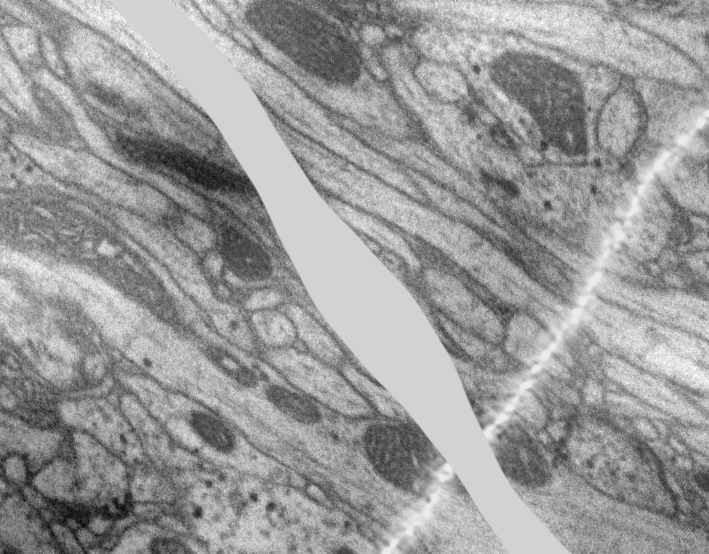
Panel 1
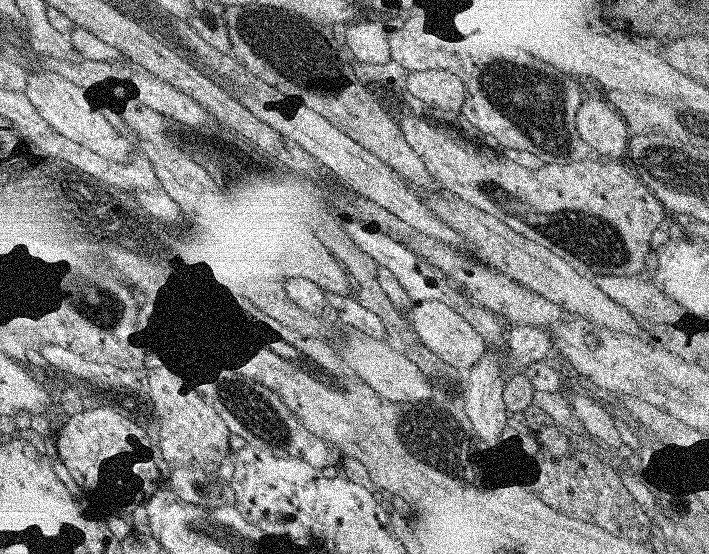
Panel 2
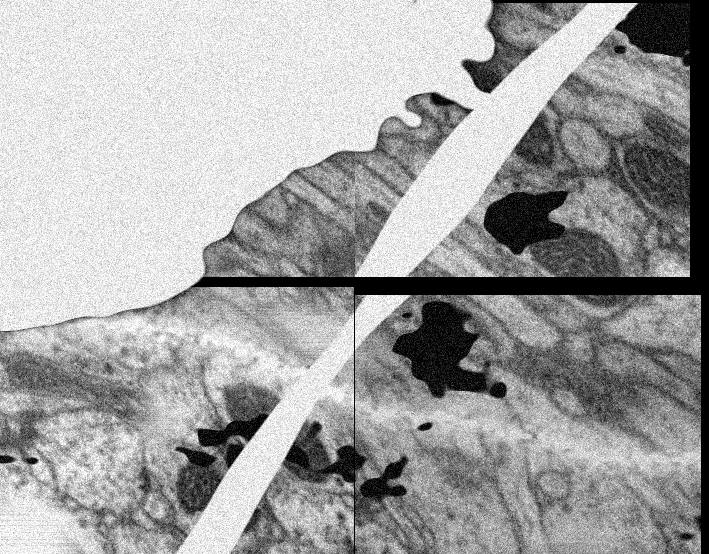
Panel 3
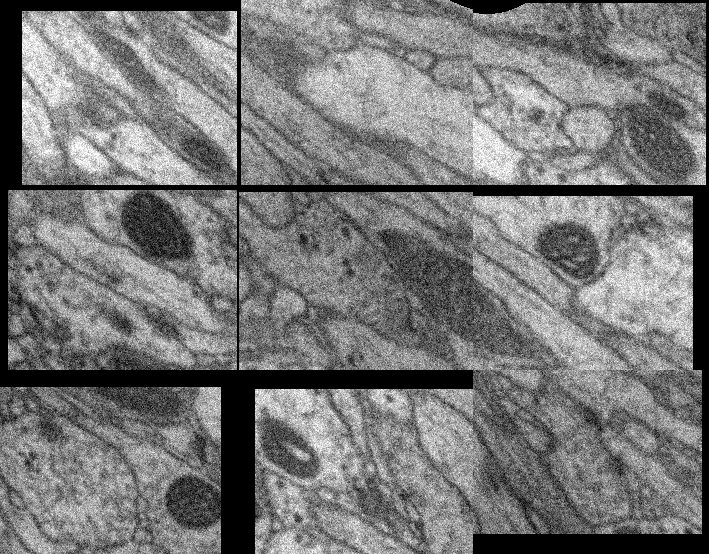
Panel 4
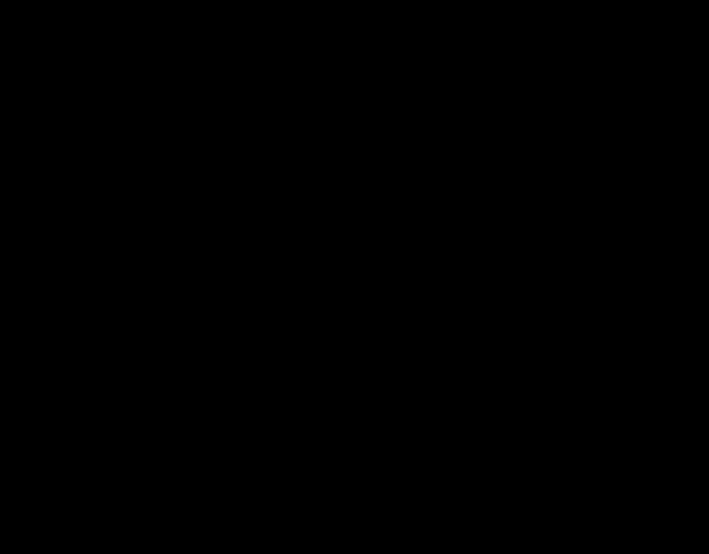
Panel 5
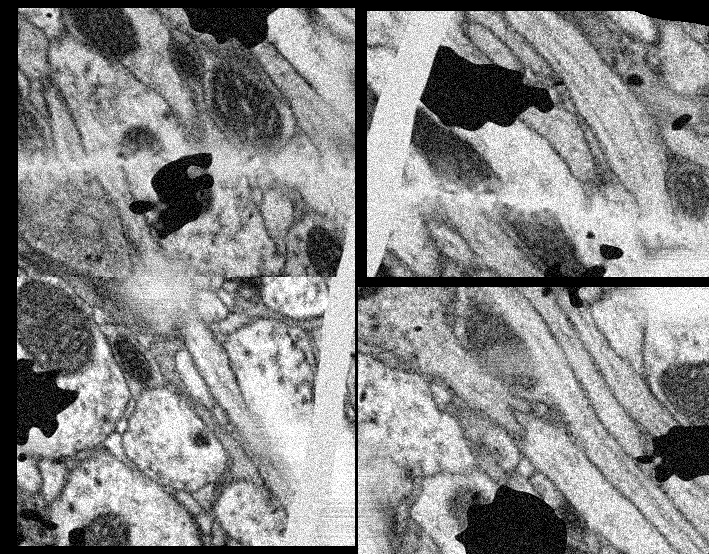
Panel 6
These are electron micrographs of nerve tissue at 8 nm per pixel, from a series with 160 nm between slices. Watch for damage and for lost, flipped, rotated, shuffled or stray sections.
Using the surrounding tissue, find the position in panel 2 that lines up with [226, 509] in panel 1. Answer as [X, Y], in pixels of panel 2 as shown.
[253, 484]

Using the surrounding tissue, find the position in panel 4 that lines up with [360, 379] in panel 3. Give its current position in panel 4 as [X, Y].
[375, 359]

